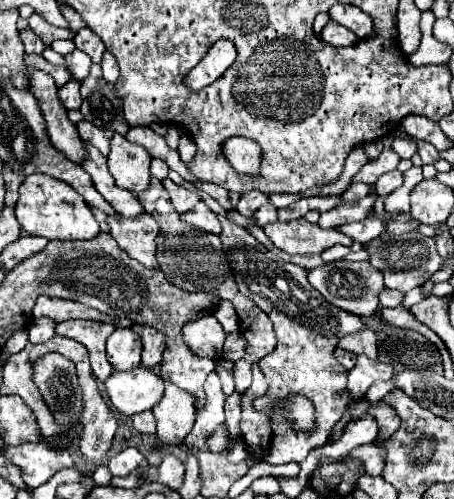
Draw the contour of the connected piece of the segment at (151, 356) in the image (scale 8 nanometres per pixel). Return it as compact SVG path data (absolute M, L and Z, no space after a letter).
M135 324L133 330L139 332L139 336L143 340L143 360L141 360L141 364L145 368L161 366L161 354L165 350L165 336L161 332L153 330L153 326Z

